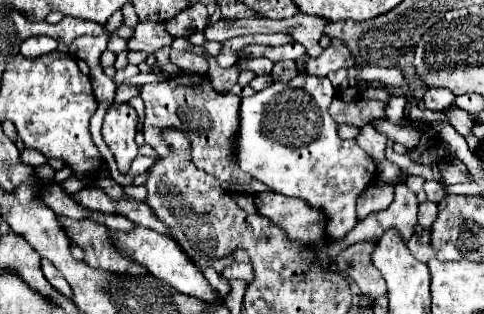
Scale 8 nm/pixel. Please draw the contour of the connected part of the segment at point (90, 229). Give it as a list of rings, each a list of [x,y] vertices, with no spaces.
[[[60,218],[70,242],[82,246],[84,250],[84,262],[90,268],[108,270],[114,274],[130,274],[130,276],[142,276],[148,274],[144,266],[132,262],[130,258],[122,258],[122,254],[110,244],[108,228],[92,222],[92,220],[70,220]]]

